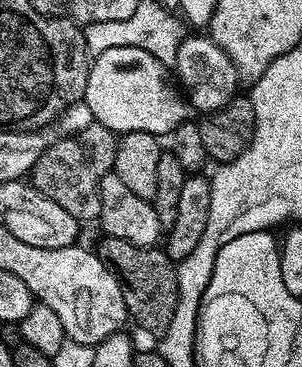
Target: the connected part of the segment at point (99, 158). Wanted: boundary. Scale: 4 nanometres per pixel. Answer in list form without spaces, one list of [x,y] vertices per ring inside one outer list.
[[[103,134],[89,149],[85,149],[77,138],[54,139],[38,159],[31,171],[31,183],[34,188],[51,198],[51,202],[59,202],[67,214],[71,214],[79,222],[96,221],[101,215],[101,179],[113,172],[115,150],[118,137]]]

